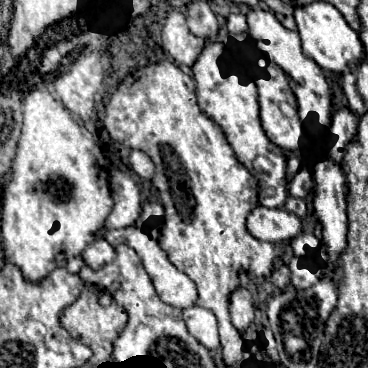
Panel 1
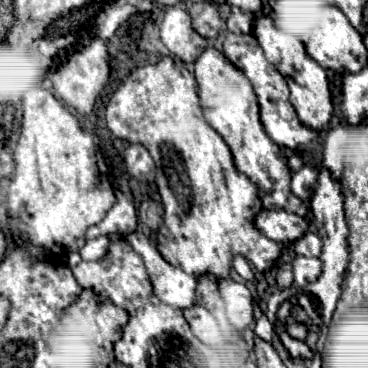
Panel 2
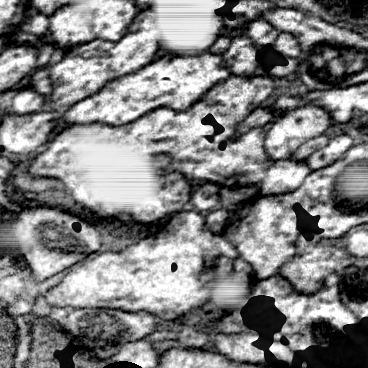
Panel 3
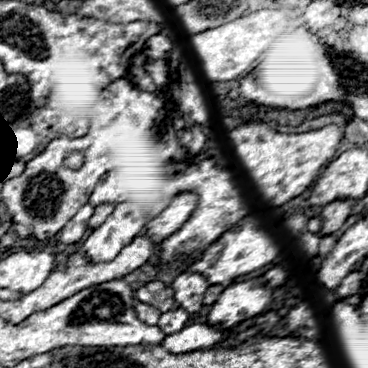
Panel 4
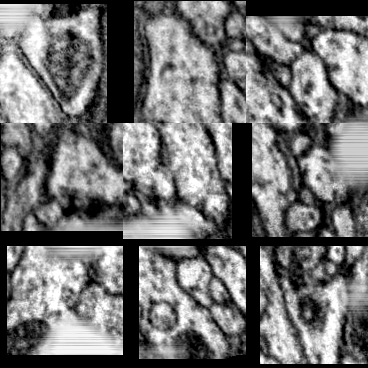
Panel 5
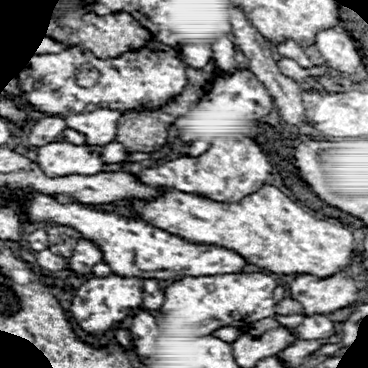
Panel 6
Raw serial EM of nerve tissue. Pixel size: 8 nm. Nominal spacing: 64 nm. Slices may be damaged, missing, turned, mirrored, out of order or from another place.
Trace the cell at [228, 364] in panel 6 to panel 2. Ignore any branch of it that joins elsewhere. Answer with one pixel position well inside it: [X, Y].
[307, 80]

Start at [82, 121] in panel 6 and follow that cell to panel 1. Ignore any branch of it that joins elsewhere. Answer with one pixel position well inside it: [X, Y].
[173, 287]

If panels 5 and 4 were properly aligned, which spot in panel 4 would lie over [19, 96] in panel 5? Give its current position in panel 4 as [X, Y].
[254, 32]

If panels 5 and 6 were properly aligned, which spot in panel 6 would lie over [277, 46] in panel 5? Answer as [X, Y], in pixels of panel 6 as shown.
[261, 346]

